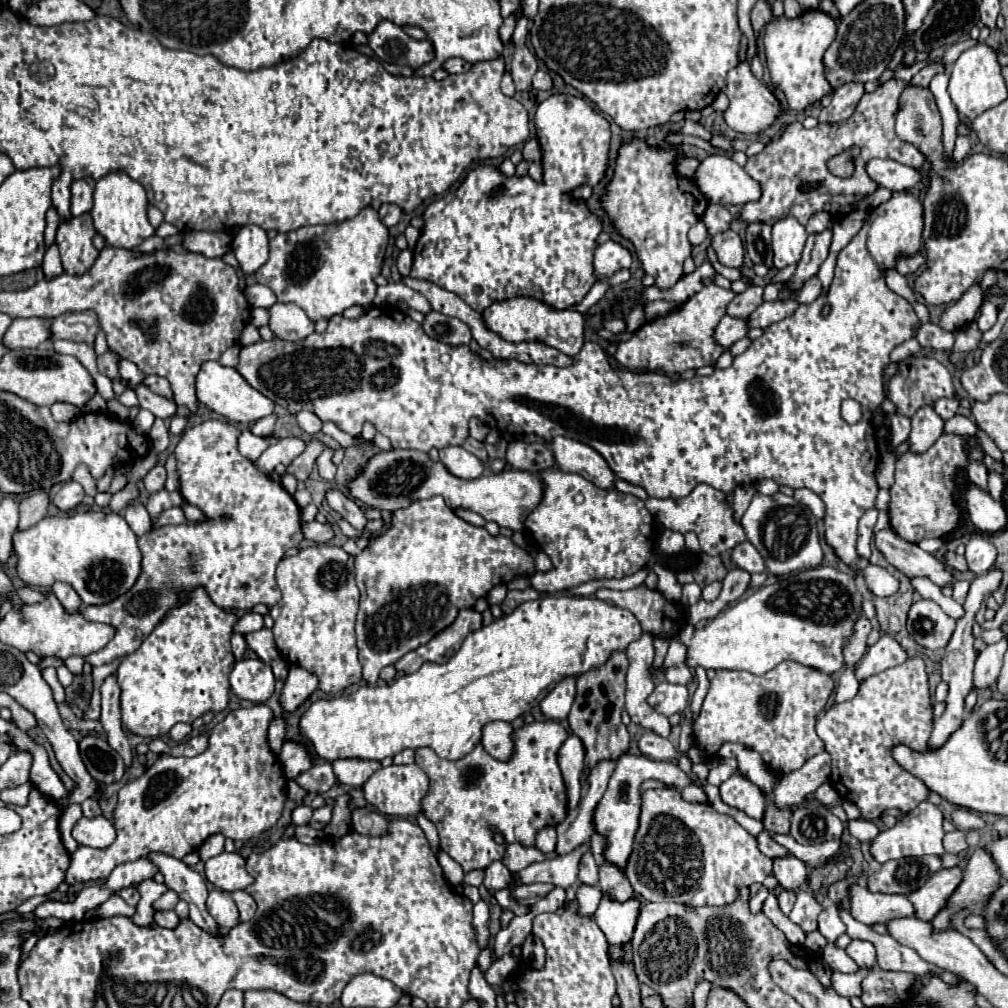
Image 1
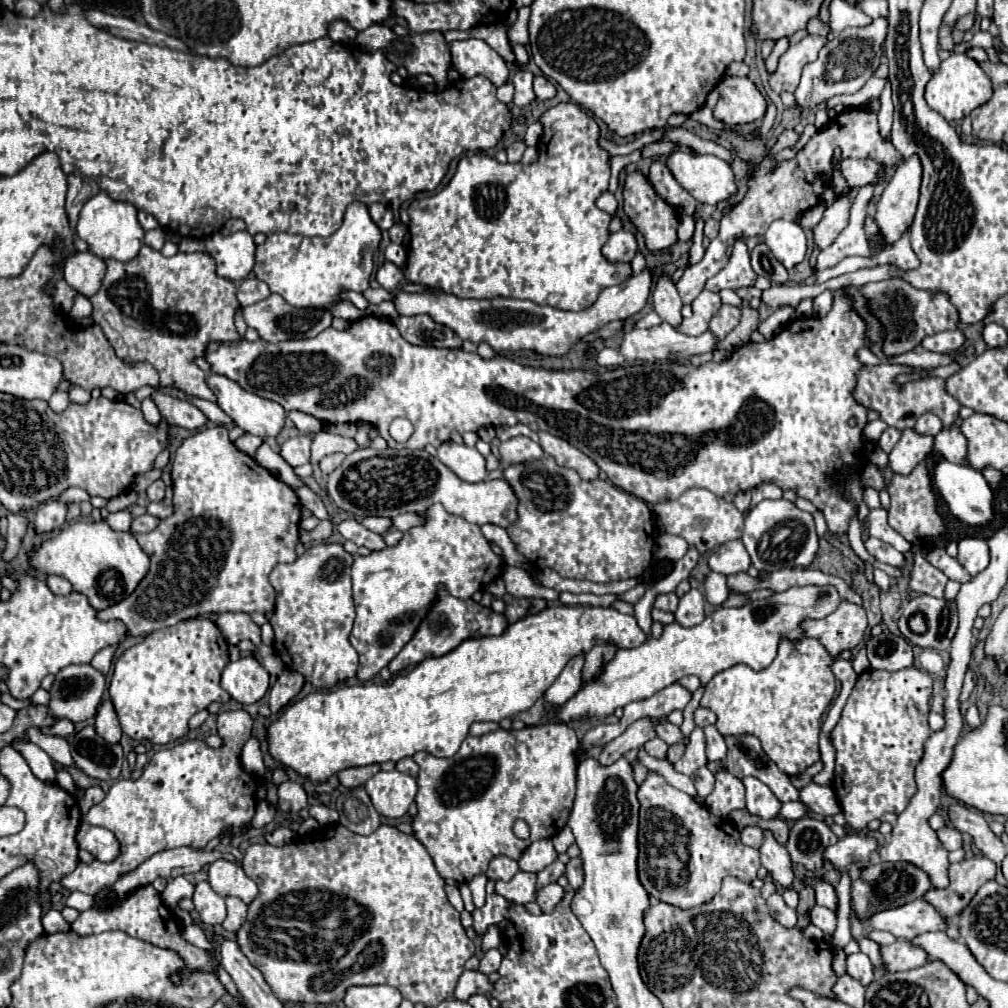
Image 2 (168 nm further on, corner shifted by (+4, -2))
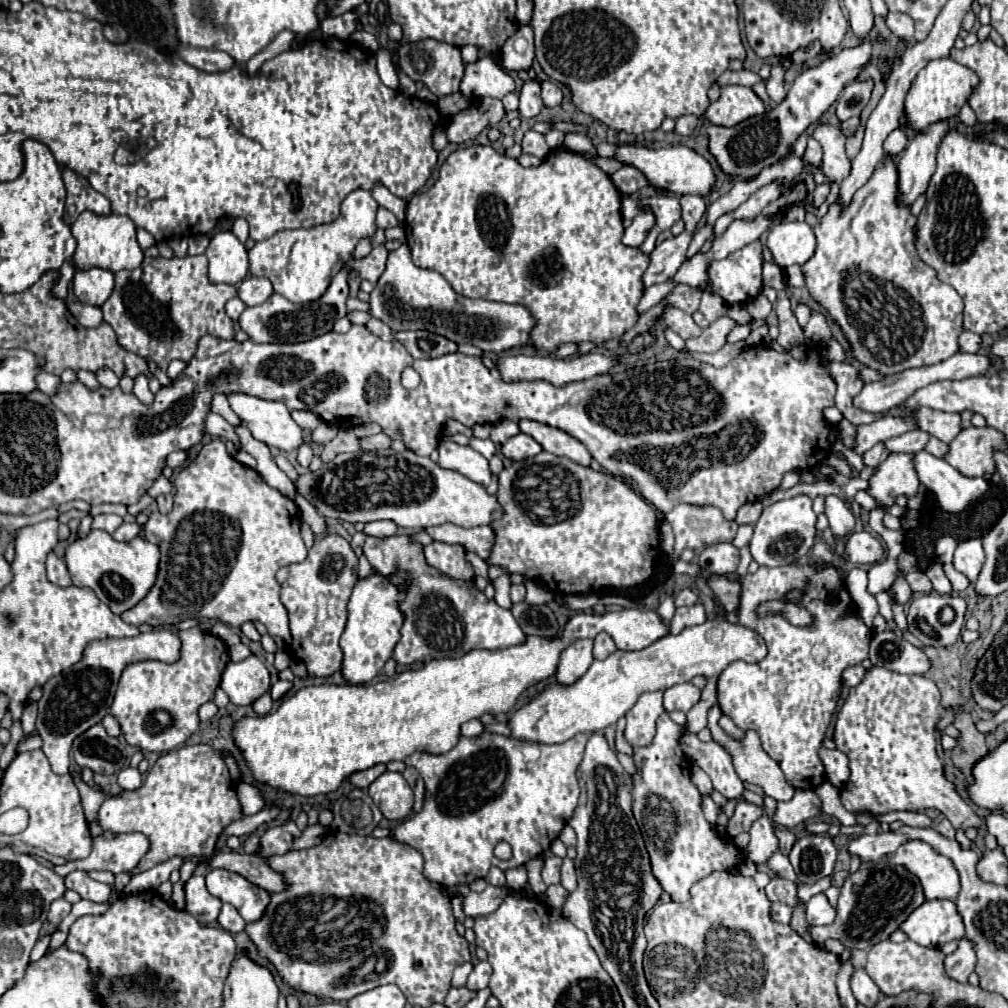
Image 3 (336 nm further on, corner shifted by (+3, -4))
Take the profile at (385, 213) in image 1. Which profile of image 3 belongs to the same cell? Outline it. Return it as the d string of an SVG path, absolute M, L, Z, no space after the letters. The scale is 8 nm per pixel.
M386 208L378 210L378 216L376 216L376 226L378 228L390 228L390 226L396 226L396 224L398 224L398 220L390 210L386 210Z

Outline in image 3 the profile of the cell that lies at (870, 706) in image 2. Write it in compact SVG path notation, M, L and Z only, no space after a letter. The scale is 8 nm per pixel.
M870 668L864 680L850 690L848 700L844 702L834 730L836 748L842 750L850 758L850 780L840 790L840 800L848 812L858 812L858 824L872 822L870 816L862 814L864 810L872 814L886 814L894 810L910 810L920 812L926 808L940 810L954 828L980 828L982 820L974 814L974 810L962 800L956 792L956 786L946 778L944 766L936 752L936 708L940 704L940 692L932 680L926 676L904 676L890 672L886 668Z

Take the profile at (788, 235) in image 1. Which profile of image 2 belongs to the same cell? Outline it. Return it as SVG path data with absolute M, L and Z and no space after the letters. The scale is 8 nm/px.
M775 220L765 232L765 244L773 252L773 256L791 270L799 262L803 262L807 252L807 238L803 228L797 222Z

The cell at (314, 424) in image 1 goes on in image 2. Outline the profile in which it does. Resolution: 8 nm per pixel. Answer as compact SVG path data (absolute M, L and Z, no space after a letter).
M289 412L289 418L293 420L293 424L301 434L315 434L323 430L323 424L305 412Z

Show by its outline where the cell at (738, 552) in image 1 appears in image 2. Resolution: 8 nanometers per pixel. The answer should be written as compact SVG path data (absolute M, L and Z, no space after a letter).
M731 540L731 542L721 544L709 556L709 566L713 572L727 576L727 574L737 574L737 572L747 572L751 566L751 558L741 540Z

